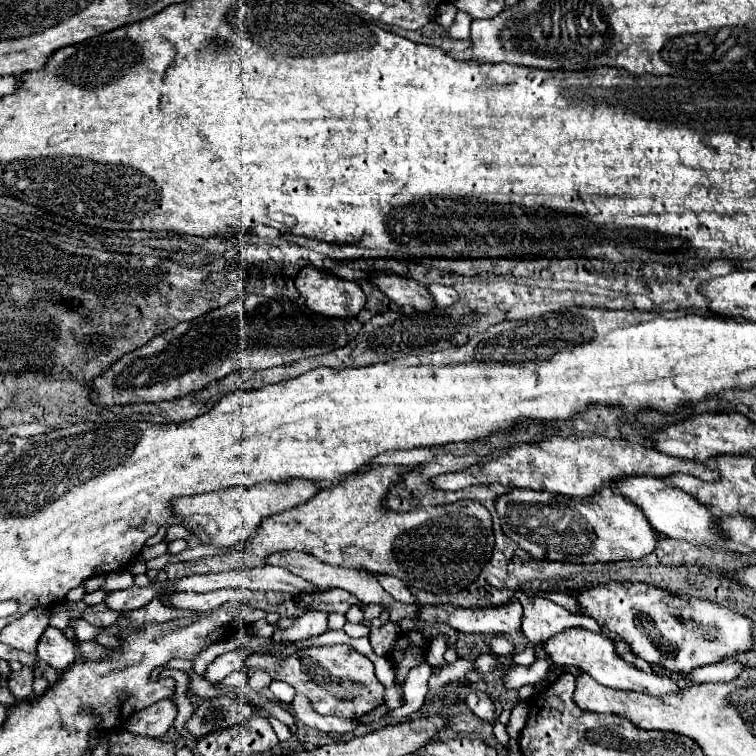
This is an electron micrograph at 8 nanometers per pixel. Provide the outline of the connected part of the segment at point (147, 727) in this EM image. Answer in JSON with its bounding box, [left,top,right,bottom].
[129,698,177,738]

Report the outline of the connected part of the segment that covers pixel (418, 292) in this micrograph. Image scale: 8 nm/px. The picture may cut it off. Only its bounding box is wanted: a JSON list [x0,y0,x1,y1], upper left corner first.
[379,274,435,312]

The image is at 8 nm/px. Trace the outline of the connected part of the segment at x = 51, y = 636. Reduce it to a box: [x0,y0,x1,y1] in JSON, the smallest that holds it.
[37,628,77,670]

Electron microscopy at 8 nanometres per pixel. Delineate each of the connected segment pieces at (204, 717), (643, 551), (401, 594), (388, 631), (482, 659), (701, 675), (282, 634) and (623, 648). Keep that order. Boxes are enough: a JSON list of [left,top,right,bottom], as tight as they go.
[[185,698,253,738],[495,488,657,564],[375,574,419,604],[369,622,401,656],[474,654,500,673],[687,660,743,682],[273,612,327,640],[613,638,653,674]]

